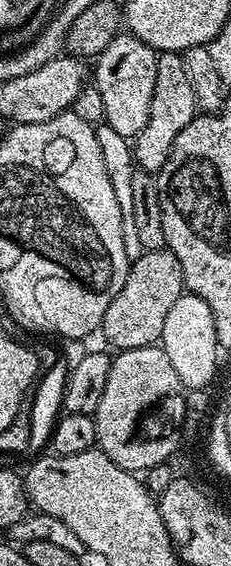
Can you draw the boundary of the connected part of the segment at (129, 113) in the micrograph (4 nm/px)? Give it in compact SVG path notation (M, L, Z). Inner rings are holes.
M122 32L117 34L115 40L111 40L111 44L107 44L107 48L103 48L103 52L95 59L97 67L94 70L92 67L91 78L97 87L100 99L103 100L105 109L103 122L104 125L115 128L119 136L133 140L139 132L143 132L143 128L147 128L147 116L151 116L151 96L155 96L157 55L158 51L152 50L147 43L136 38L134 34Z

